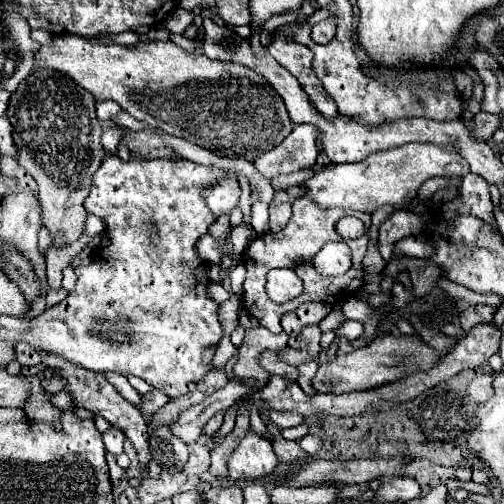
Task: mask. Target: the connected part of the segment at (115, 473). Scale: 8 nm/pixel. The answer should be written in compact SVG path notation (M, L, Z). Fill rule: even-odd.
M108 454L108 458L106 458L106 460L108 460L111 485L118 486L124 476L125 470L118 466L114 456L110 456L110 454Z

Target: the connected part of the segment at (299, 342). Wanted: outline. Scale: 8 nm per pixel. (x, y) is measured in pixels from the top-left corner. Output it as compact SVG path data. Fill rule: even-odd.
M308 326L302 330L300 336L290 338L288 346L294 350L302 350L308 356L316 358L320 354L320 336L322 336L322 330L318 326Z

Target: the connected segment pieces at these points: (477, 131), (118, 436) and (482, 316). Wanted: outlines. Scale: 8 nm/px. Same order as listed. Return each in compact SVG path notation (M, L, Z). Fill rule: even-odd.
M478 112L478 114L474 116L474 130L472 130L472 134L478 136L480 140L486 140L488 136L494 134L494 130L496 130L498 126L500 126L498 116L488 114L488 112Z
M112 428L110 432L104 432L104 434L102 434L102 438L104 438L106 450L108 450L110 454L118 456L118 454L122 454L122 452L124 452L124 450L122 450L122 444L124 444L124 434L122 434L120 430Z
M478 304L478 306L468 306L462 314L460 314L460 326L464 332L470 332L474 326L478 324L488 324L492 322L492 316L494 316L496 308L492 306L484 306L484 304Z

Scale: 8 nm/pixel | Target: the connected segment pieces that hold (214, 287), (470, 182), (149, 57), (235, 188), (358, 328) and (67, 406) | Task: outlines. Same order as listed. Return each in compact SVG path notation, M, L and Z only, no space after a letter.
M214 282L208 286L208 294L218 302L218 304L224 304L228 298L230 298L230 292L220 284L220 282Z
M470 172L460 186L462 206L464 206L464 212L476 214L478 218L484 218L486 222L492 222L492 226L496 226L494 216L492 216L492 200L490 200L488 188L490 184L484 182L480 174Z
M62 34L52 36L52 42L48 46L40 46L40 50L34 54L34 60L44 68L70 76L78 86L88 90L96 102L114 100L136 120L166 134L186 138L220 156L254 160L262 152L268 152L278 146L292 132L292 122L288 118L282 98L272 92L272 86L268 86L264 78L258 78L256 72L248 68L230 62L226 64L220 60L210 60L206 54L188 54L174 42L122 46L116 42L92 42L92 38L76 34Z
M232 174L228 182L220 182L220 184L212 186L212 188L208 188L204 192L204 198L208 202L208 208L216 216L230 212L238 204L238 198L240 198L240 184L238 184L236 176Z
M346 320L346 322L336 330L338 336L346 336L348 340L360 338L362 332L364 332L364 326L362 326L362 322L358 322L358 320Z
M58 392L50 397L50 402L58 408L58 410L74 410L74 402L72 402L72 396L70 394L64 394L64 392Z

